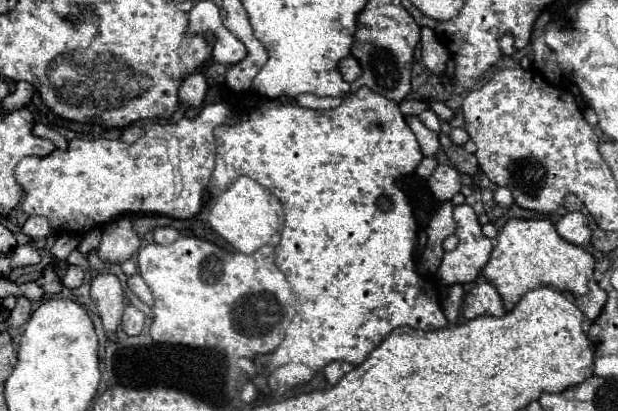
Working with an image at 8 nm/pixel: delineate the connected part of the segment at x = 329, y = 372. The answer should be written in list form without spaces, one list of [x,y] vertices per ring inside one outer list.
[[[333,361],[333,363],[329,363],[323,371],[325,371],[325,377],[327,377],[327,381],[331,383],[331,385],[335,385],[347,371],[351,371],[353,369],[353,365],[351,363],[347,363],[347,361]]]

